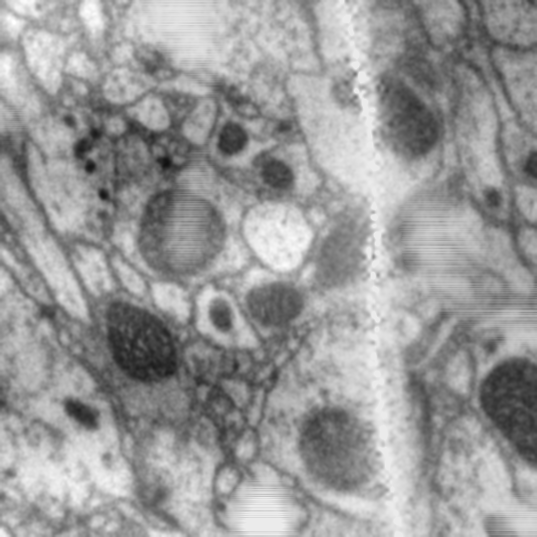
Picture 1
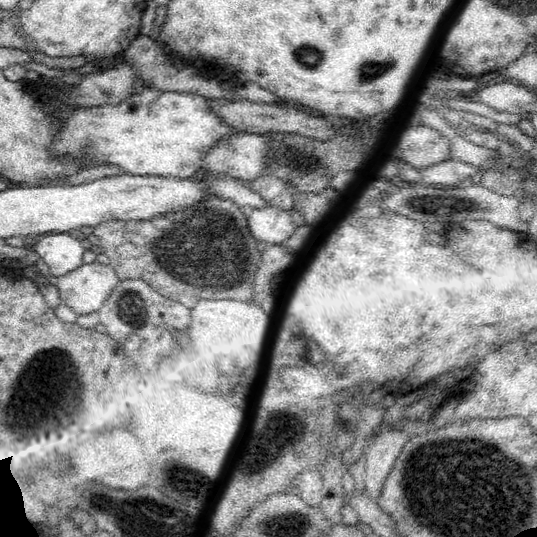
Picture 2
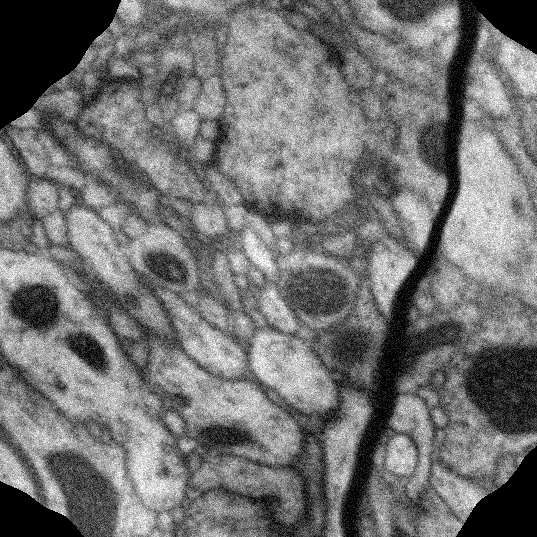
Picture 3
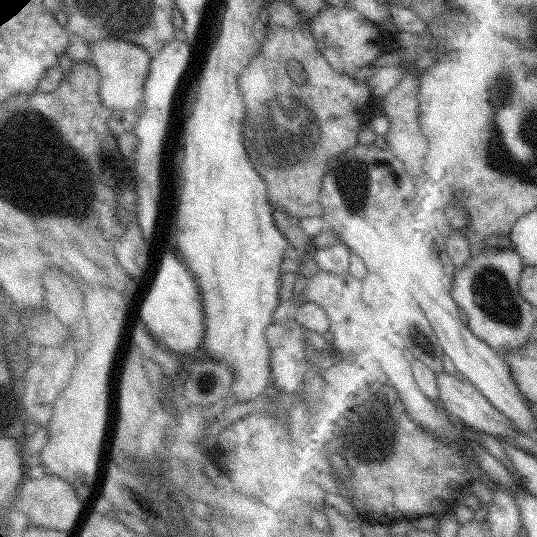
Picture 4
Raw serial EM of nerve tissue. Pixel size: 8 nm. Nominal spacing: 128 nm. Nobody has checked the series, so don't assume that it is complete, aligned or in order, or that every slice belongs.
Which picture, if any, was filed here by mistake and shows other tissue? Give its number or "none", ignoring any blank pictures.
none

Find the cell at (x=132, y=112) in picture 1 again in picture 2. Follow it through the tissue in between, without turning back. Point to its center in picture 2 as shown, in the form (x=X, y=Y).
(x=60, y=249)

